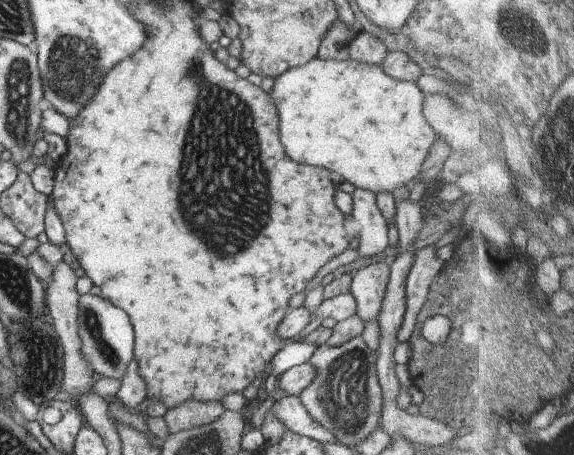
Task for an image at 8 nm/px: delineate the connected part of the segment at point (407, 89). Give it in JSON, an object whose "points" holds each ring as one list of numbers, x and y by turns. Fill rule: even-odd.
{"points":[[312,58,308,60,306,64,298,66,296,68,290,68,286,70,280,76,274,78,274,84,272,84,272,90,270,90,269,96,276,108,279,123,279,142,286,152,286,156,298,164,306,164,316,166,328,171,333,177,336,177,339,181,348,182,354,188,362,188,362,190,370,190,374,196,378,192,382,194,392,194,393,190,401,186,406,186,408,182,417,178,419,174,421,164,424,161,424,156,434,140,434,132,432,128,428,126,428,122,422,115,422,100,424,100,424,94,417,88,416,83,408,81,402,81,387,76,380,68,380,66,374,64,362,64,362,62,352,62,350,59,345,59,340,62,336,60,318,60,318,58]]}

